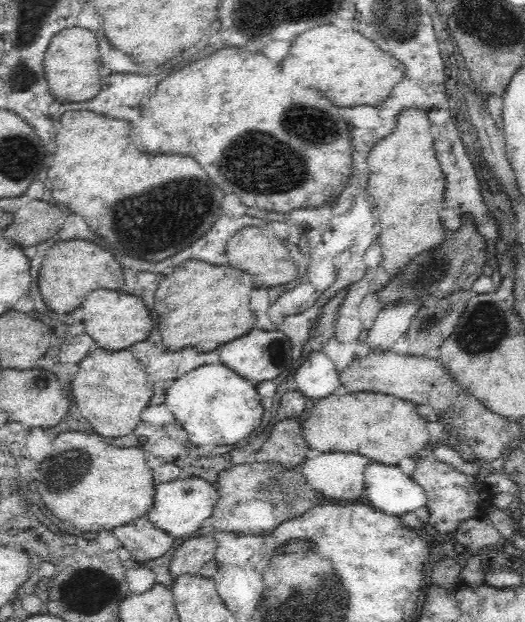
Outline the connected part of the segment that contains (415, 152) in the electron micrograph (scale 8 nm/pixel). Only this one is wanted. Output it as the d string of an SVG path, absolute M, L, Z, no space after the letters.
M405 107L397 113L393 131L380 139L367 155L368 191L375 199L381 223L381 265L391 278L401 272L415 255L439 245L444 239L439 213L443 208L441 195L446 179L434 143L432 123L425 108Z

